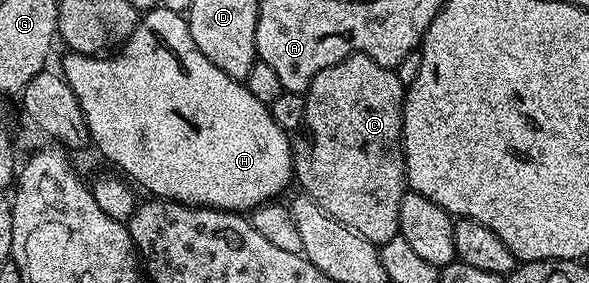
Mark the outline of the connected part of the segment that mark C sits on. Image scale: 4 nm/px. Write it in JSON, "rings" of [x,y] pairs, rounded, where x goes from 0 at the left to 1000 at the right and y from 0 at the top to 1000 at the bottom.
{"rings":[[[603,184],[579,219],[545,247],[528,279],[528,300],[521,311],[514,449],[497,495],[497,562],[501,569],[497,622],[504,650],[514,661],[509,668],[520,689],[533,700],[542,717],[542,728],[553,742],[567,777],[579,784],[587,806],[598,806],[599,816],[613,827],[630,862],[638,869],[647,869],[677,830],[677,746],[681,742],[681,700],[688,675],[688,583],[684,576],[684,357],[688,350],[688,297],[677,286],[677,261],[676,251],[647,233],[633,205],[621,198],[618,184]]]}

